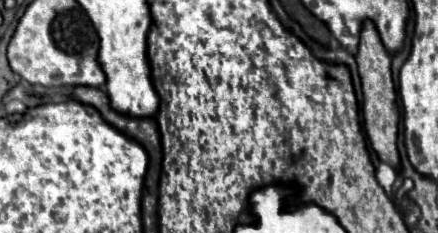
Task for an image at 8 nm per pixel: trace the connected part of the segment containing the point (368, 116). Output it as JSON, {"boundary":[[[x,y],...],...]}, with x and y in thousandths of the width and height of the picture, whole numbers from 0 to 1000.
{"boundary":[[[836,90],[831,124],[826,124],[822,202],[813,227],[813,270],[817,270],[817,313],[826,339],[826,399],[831,399],[831,459],[826,459],[831,554],[845,597],[845,622],[858,648],[868,691],[877,691],[877,700],[895,708],[904,734],[913,734],[913,665],[909,665],[909,631],[904,631],[913,476],[904,451],[904,382],[900,382],[895,313],[890,313],[890,236],[877,210],[849,90]]]}

